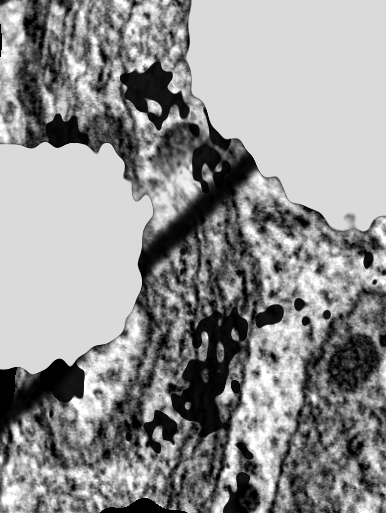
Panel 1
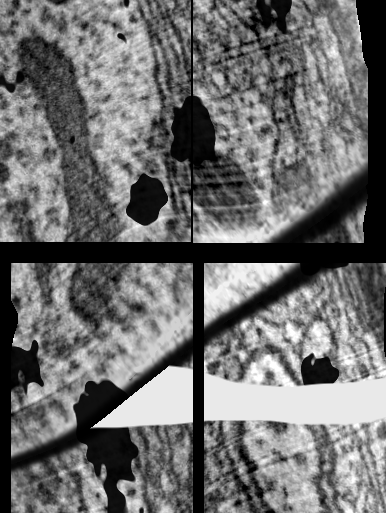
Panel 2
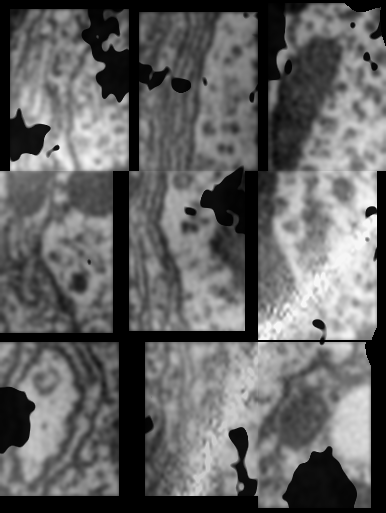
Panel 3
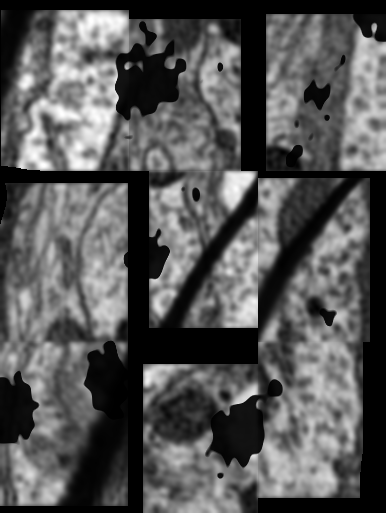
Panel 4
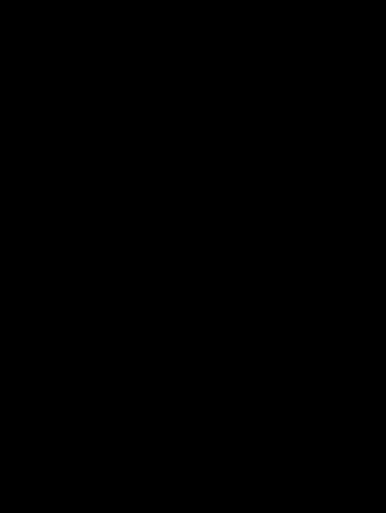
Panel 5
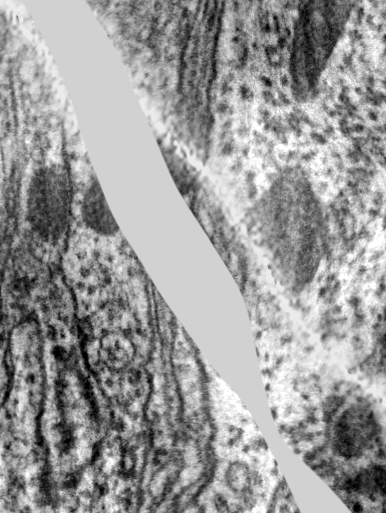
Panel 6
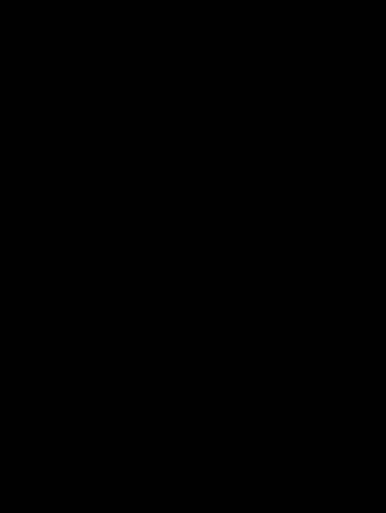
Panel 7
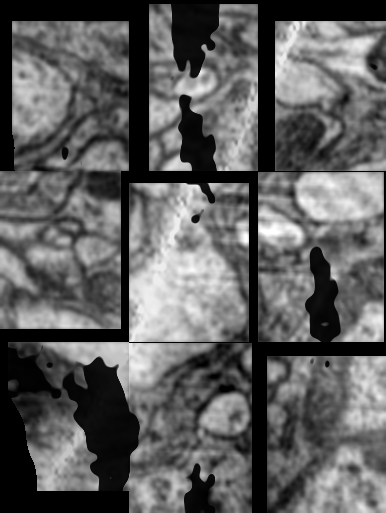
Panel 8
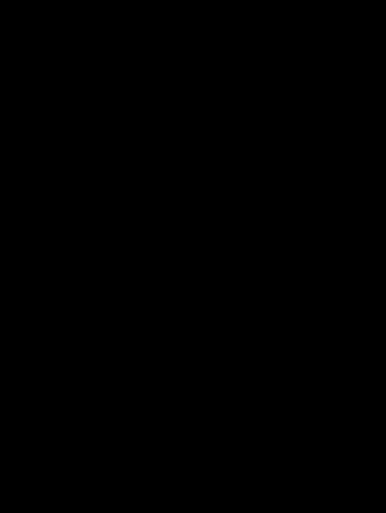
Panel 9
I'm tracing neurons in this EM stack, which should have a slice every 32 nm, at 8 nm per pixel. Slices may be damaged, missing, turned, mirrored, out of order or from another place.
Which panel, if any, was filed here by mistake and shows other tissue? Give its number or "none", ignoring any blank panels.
8

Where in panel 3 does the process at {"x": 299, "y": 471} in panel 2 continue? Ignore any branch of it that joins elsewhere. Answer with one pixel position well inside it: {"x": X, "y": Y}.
{"x": 45, "y": 400}

